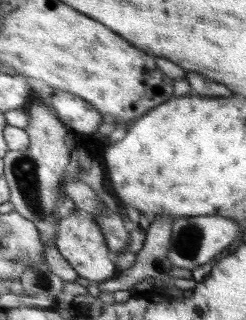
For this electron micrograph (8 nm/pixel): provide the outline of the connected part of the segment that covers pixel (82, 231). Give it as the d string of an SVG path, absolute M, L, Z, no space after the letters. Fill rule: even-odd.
M77 208L71 212L64 211L59 222L59 233L56 235L55 246L78 273L78 276L87 278L91 283L98 284L115 274L116 264L109 260L108 241L104 238L104 232L101 231L96 216L91 213Z

